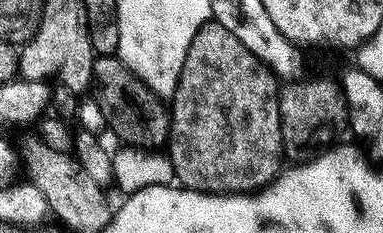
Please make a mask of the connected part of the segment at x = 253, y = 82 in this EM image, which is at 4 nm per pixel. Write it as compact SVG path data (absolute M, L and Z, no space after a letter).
M209 23L201 27L198 35L194 37L194 43L190 45L190 51L186 55L186 63L182 67L182 75L176 78L176 91L174 94L174 100L176 100L176 113L174 109L174 116L170 121L170 146L172 145L172 150L167 150L166 156L172 161L172 166L176 172L176 181L179 182L181 186L185 189L196 189L199 193L218 193L221 195L251 195L269 185L280 176L282 172L282 164L280 165L280 157L285 156L284 151L284 140L282 139L282 127L280 126L280 90L281 86L278 84L278 78L272 70L268 69L265 65L260 62L258 55L254 55L254 51L249 51L244 44L241 43L235 35L230 35L230 31L226 31L226 27L215 23Z

